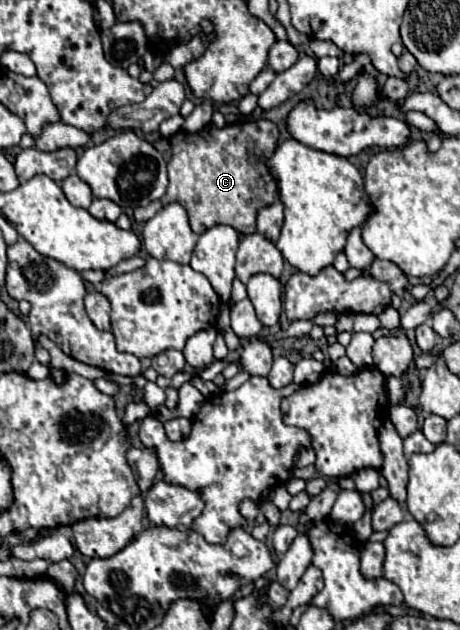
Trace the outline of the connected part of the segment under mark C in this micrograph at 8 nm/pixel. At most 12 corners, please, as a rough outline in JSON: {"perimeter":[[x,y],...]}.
{"perimeter":[[265,119],[161,137],[195,233],[255,233],[277,197]]}

